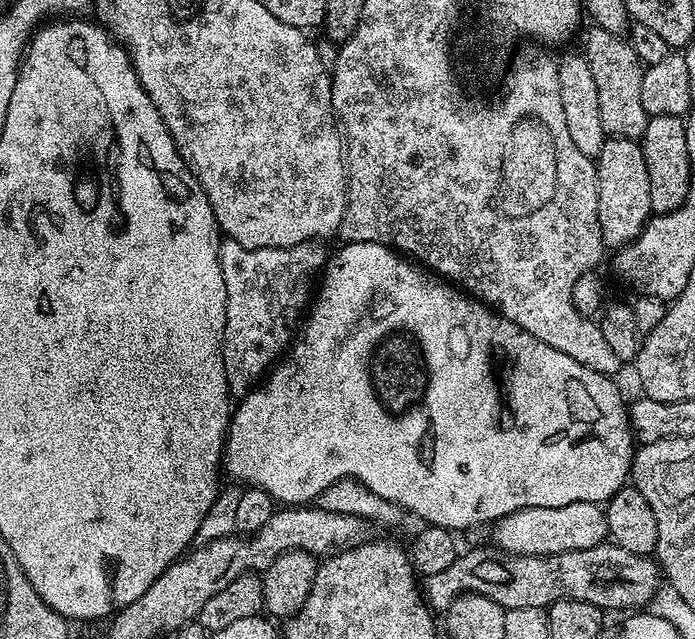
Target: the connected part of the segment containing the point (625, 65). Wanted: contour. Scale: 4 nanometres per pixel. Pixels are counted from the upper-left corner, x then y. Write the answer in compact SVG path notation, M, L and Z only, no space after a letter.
M595 26L589 27L584 36L582 54L587 58L590 74L594 74L594 86L598 86L598 110L602 114L602 126L608 136L621 136L627 140L639 141L648 125L648 112L642 106L642 78L645 65L640 63L638 54L629 46L627 39L618 34L610 34L610 30L602 30Z

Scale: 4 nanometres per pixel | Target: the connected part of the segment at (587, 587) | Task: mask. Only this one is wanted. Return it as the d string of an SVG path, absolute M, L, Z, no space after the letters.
M605 542L592 546L589 549L584 550L570 550L569 552L550 554L549 556L518 556L512 555L509 552L504 551L497 546L490 546L490 548L472 548L469 552L461 551L455 558L454 562L450 562L450 566L446 566L446 570L441 570L439 574L430 574L423 577L422 580L422 595L431 611L436 614L447 613L448 607L450 607L454 601L464 595L466 592L473 592L479 596L485 596L490 598L490 602L494 602L498 607L505 610L509 608L517 608L518 606L534 606L535 608L547 609L554 602L559 600L577 600L578 602L590 602L594 606L598 606L601 610L609 610L608 608L628 608L624 610L640 610L645 606L651 605L653 597L662 588L662 573L660 571L660 565L652 556L639 556L638 554L630 554L630 550L622 550L618 545Z

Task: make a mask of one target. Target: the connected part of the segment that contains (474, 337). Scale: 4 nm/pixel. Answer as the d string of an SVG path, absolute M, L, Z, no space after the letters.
M374 242L345 243L340 247L344 248L338 249L337 252L333 251L322 269L322 275L318 280L318 291L314 296L314 303L307 309L306 319L302 324L304 340L297 339L291 345L287 355L265 375L263 381L257 384L252 391L246 393L246 395L239 397L237 404L240 405L237 408L235 405L234 411L231 413L226 433L222 468L227 475L228 472L232 475L231 479L233 481L239 482L244 486L255 486L266 490L266 494L270 494L273 501L279 502L281 505L304 506L309 502L315 501L332 484L339 480L351 478L360 484L364 484L379 498L388 499L390 503L398 505L405 513L413 512L418 519L424 520L420 522L423 522L425 525L433 528L447 528L449 530L476 528L479 524L486 523L487 520L497 522L514 511L520 511L528 507L560 507L574 502L590 502L604 506L607 505L610 497L618 494L618 490L629 483L634 455L630 408L626 400L624 404L624 396L620 393L619 386L615 384L617 381L613 377L598 374L594 370L590 370L590 366L582 366L582 362L574 362L574 358L570 358L570 354L562 354L562 350L554 350L554 346L546 346L546 342L538 342L538 338L534 338L534 334L526 334L526 330L522 330L522 326L510 322L505 316L501 316L499 312L489 307L489 305L480 303L479 300L461 291L459 287L453 286L449 281L433 274L431 271L425 270L423 267L417 266L411 259L405 258L401 253L391 248L375 244Z

